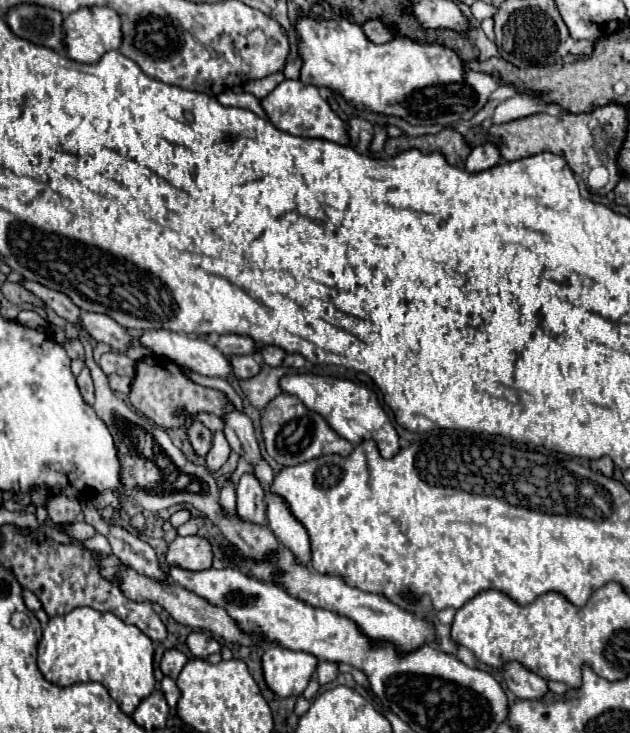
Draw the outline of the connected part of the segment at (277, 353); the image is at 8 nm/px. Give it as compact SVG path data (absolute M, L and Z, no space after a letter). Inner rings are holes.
M260 346L258 350L264 354L264 364L268 366L280 366L282 360L286 358L286 350L278 346Z

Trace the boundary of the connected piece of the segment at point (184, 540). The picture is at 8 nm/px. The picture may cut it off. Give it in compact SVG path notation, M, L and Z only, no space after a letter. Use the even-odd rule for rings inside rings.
M178 536L166 554L168 566L206 570L212 566L212 542L204 536Z

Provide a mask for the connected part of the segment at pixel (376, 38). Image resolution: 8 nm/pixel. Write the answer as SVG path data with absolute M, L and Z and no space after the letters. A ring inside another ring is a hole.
M368 20L362 24L362 30L366 34L366 38L374 44L384 44L384 42L390 42L394 36L392 36L392 30L380 22L380 20Z

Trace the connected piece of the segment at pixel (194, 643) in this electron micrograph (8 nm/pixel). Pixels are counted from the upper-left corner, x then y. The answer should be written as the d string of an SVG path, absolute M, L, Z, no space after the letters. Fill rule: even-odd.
M190 632L186 644L194 658L208 658L214 652L220 652L220 644L206 632Z

